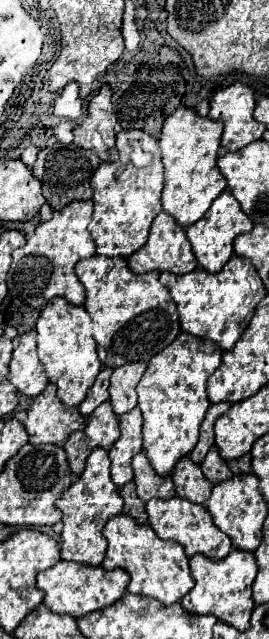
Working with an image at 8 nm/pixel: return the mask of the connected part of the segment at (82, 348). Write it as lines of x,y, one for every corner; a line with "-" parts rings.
50,299
42,309
38,323
38,355
48,375
48,381
58,387
58,397
66,407
78,407
90,387
94,385
96,375
100,373
100,361
96,355
96,341
92,337
90,315
84,307
72,307
66,299

